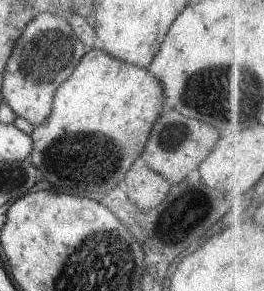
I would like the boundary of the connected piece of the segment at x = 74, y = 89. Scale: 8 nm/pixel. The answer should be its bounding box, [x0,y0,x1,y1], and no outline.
[24,50,167,195]

